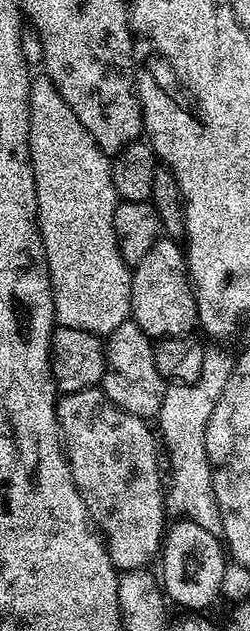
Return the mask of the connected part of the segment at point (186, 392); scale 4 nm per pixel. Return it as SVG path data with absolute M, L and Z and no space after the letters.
M206 349L199 380L166 385L163 408L159 408L155 419L160 445L171 462L172 479L165 495L166 511L173 513L174 510L177 516L184 516L188 521L199 524L199 528L207 528L211 536L219 539L224 539L225 533L213 491L213 472L207 460L205 433L207 420L211 420L211 412L215 408L215 400L219 400L223 388L227 388L234 361L232 353L229 355L225 350Z

